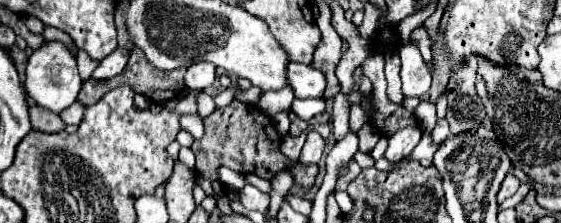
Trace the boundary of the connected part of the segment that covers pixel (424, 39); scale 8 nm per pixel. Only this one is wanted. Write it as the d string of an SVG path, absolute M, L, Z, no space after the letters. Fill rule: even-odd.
M418 27L418 29L414 29L414 33L412 33L412 39L418 43L418 47L420 47L420 53L422 53L422 57L424 57L424 61L428 63L430 59L432 59L432 55L430 55L430 35L426 33L426 29L424 27Z

